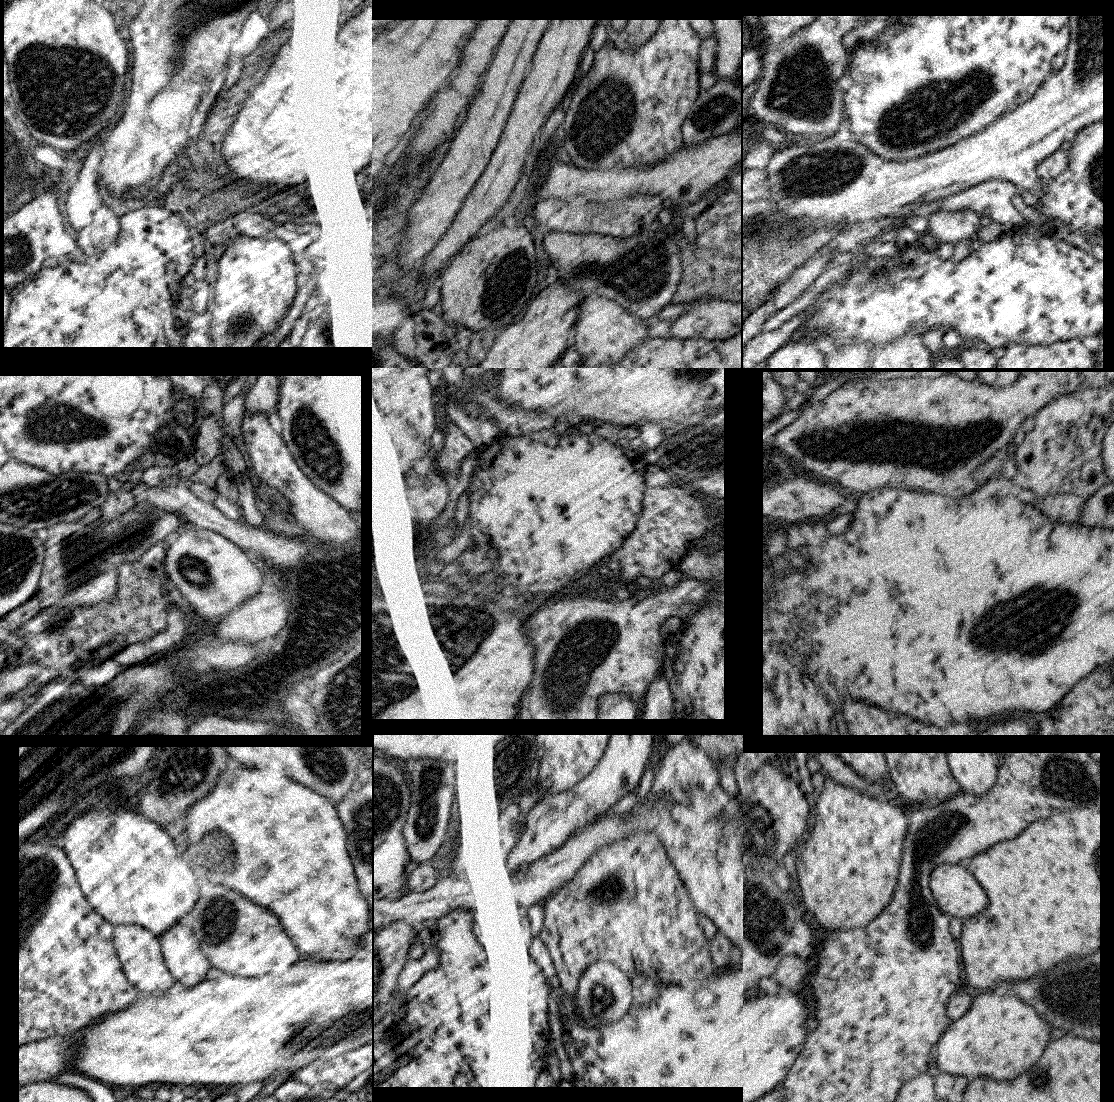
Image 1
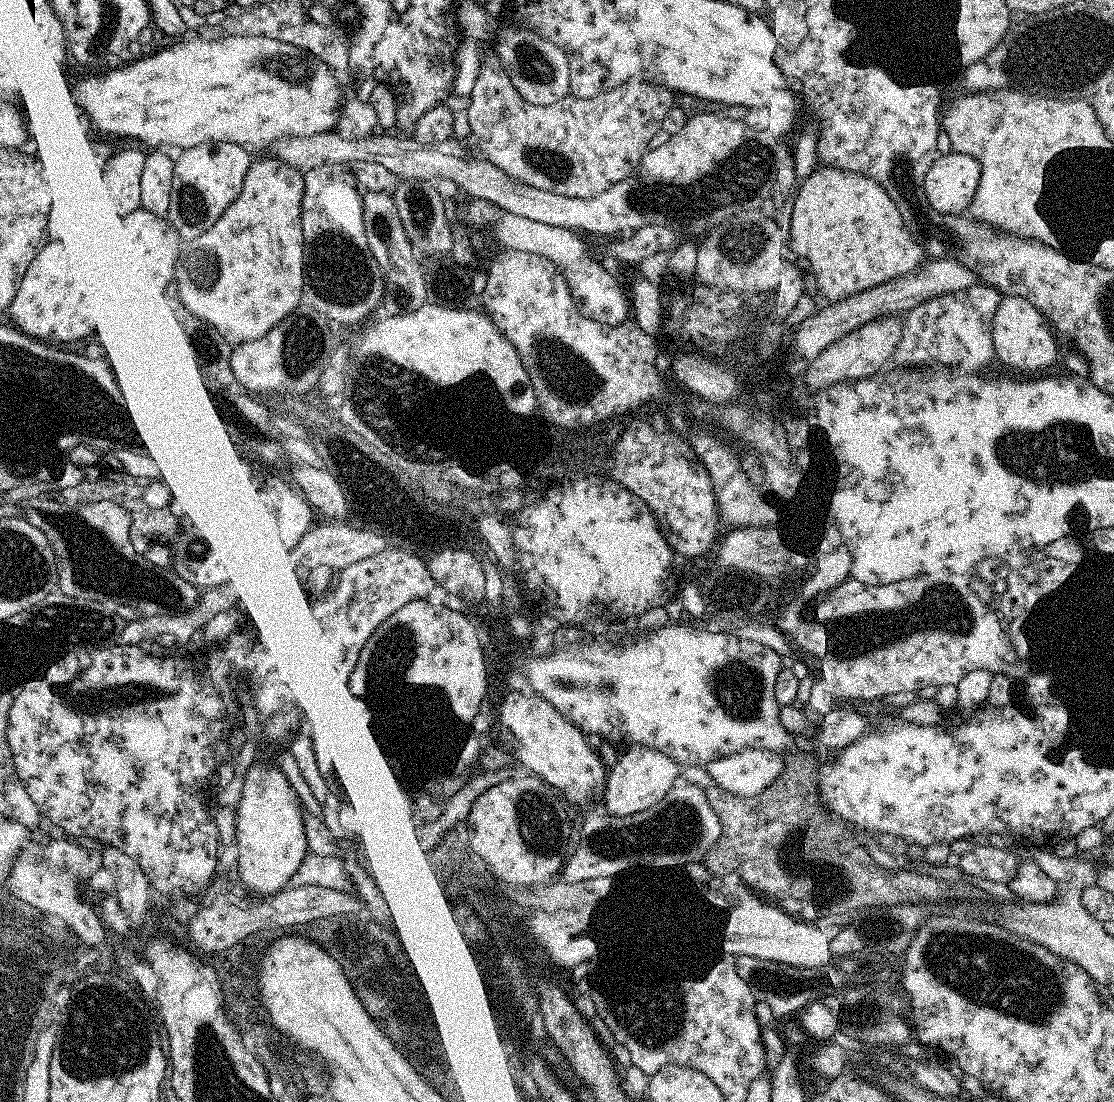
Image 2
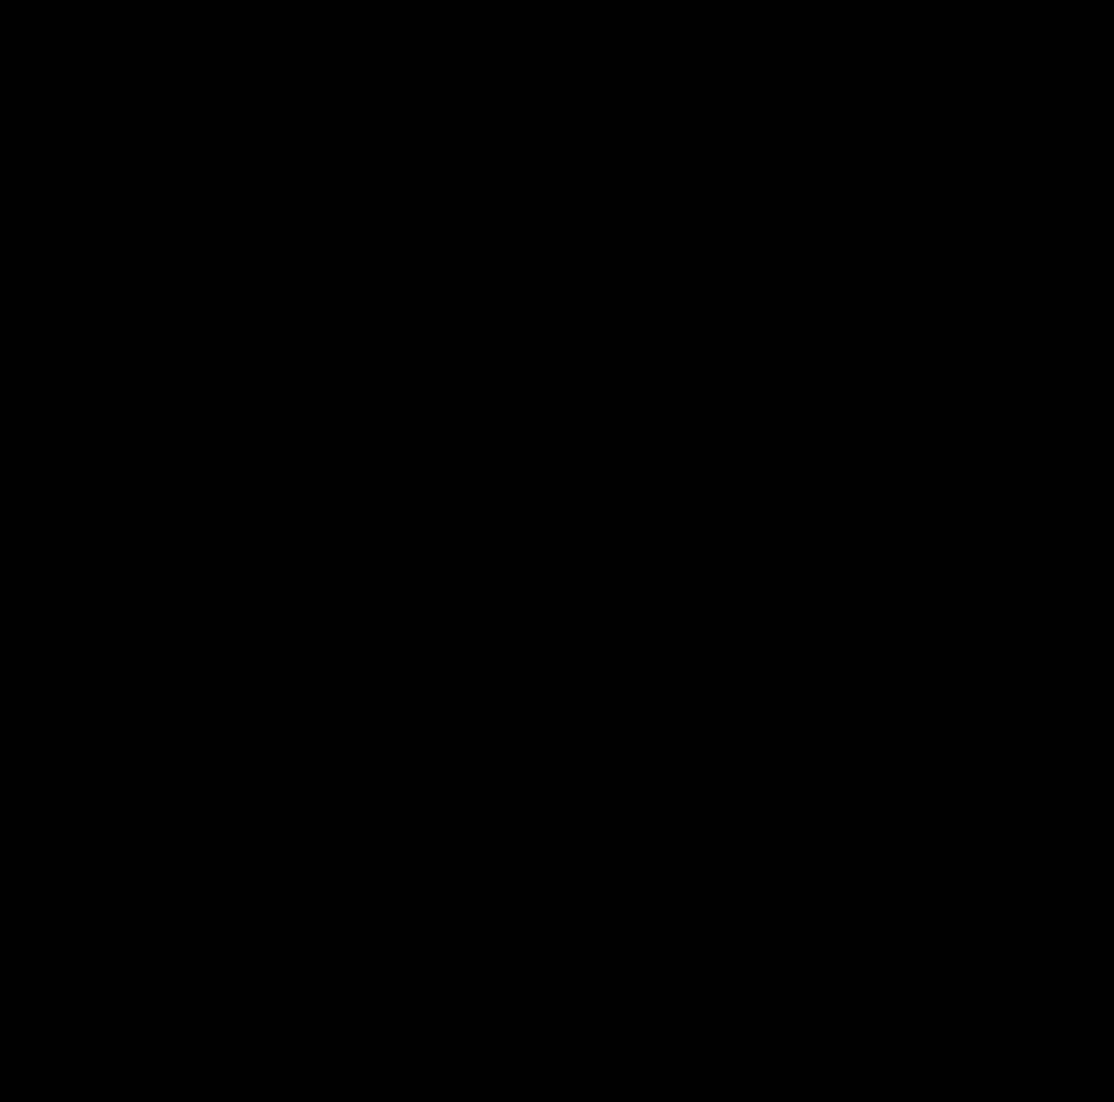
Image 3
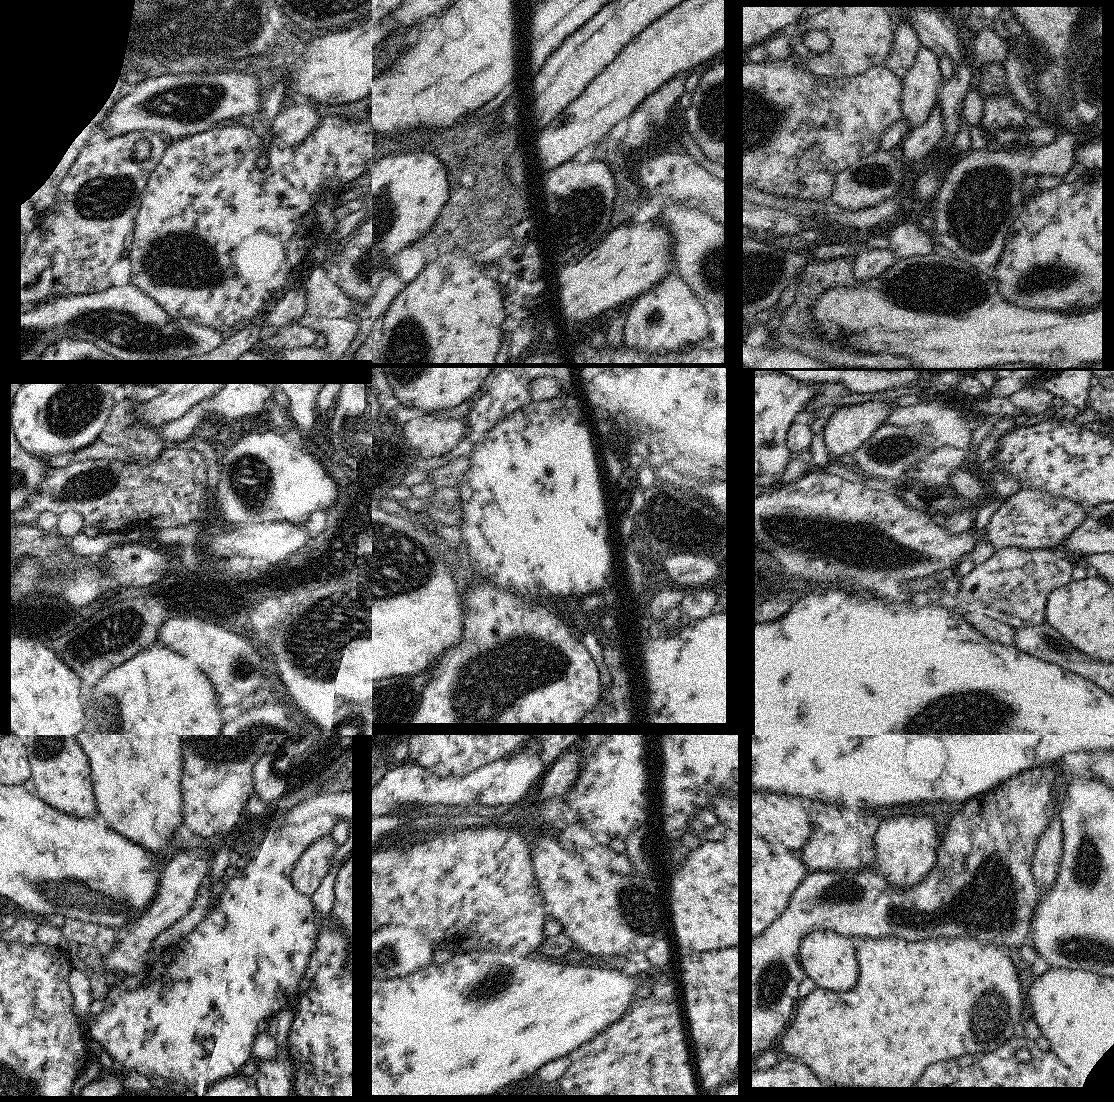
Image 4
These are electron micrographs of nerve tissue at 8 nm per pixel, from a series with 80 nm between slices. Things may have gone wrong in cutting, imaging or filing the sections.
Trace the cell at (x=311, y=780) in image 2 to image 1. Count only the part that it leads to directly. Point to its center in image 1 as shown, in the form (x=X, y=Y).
(x=263, y=397)

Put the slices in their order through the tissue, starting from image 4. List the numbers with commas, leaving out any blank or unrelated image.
4, 1, 2

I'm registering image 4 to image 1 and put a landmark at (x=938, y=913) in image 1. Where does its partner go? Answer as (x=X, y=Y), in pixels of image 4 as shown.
(x=796, y=967)

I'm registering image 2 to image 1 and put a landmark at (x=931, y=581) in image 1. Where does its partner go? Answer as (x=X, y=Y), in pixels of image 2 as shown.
(x=935, y=491)

